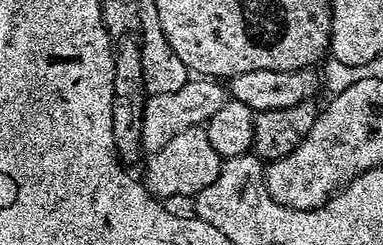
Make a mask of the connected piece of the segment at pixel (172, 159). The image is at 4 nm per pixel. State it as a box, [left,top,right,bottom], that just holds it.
[143,126,223,201]

